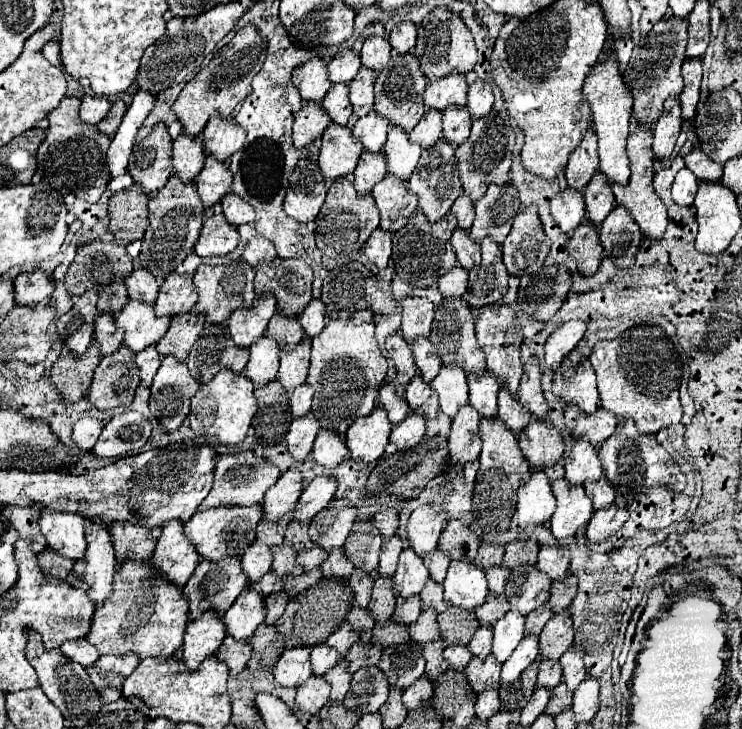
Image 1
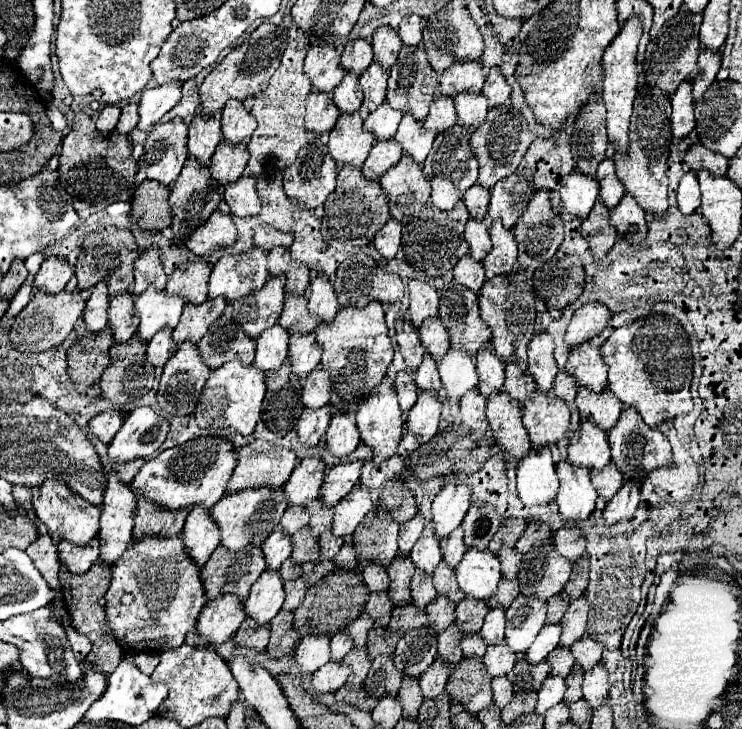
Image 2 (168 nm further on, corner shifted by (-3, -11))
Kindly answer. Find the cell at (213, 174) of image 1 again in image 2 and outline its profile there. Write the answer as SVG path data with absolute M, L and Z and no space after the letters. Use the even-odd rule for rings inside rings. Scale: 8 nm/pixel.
M221 140L211 156L211 176L219 186L235 182L243 174L247 160L249 156L245 144L227 144L227 140Z

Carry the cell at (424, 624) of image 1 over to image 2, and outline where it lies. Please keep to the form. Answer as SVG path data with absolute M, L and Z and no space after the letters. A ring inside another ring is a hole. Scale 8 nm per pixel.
M437 594L435 600L427 606L427 616L429 616L429 626L435 628L437 632L443 632L455 622L455 604L451 604L447 596Z

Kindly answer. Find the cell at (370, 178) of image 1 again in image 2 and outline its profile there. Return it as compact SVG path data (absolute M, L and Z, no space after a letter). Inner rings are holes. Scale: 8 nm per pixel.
M395 138L391 140L377 140L371 148L369 158L363 164L363 174L371 180L379 180L399 158L403 156L403 148L399 148L399 142Z

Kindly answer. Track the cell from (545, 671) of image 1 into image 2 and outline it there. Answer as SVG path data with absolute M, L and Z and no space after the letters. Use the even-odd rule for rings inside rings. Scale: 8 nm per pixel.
M557 646L549 656L549 666L551 666L551 674L557 674L557 676L567 676L571 672L571 666L575 662L575 658L571 656L571 650L569 648L563 648L563 646Z

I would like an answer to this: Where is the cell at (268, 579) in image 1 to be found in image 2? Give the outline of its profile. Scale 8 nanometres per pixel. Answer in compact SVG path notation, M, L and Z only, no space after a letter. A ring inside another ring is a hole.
M287 558L287 562L279 568L279 572L281 572L281 578L283 578L285 582L289 582L289 580L301 576L301 564L291 564L291 560Z

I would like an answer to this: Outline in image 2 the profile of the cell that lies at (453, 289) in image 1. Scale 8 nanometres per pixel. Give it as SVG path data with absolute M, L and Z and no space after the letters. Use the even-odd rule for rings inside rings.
M465 254L463 258L459 258L459 262L453 268L453 276L459 284L479 292L483 282L485 282L485 268L483 262L471 260L471 254Z

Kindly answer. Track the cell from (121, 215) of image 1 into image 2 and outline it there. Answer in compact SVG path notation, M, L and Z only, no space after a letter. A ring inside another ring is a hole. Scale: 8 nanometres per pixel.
M143 180L133 196L131 220L139 224L143 232L159 232L171 226L171 188L157 180Z

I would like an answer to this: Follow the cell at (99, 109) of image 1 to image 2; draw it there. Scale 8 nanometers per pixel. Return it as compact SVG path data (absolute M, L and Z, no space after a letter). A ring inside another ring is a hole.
M105 106L101 114L97 116L97 130L99 132L111 132L119 122L121 108L119 106Z

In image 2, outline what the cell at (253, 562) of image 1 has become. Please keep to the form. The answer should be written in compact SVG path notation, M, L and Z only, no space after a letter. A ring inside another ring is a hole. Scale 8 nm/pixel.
M275 528L271 536L263 542L265 558L267 558L267 568L279 568L291 554L291 536L285 534L281 528Z

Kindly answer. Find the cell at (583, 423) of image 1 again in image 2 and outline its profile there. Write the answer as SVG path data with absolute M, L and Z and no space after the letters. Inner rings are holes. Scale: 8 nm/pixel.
M579 388L575 404L581 412L581 418L593 420L605 432L609 432L615 426L623 406L621 400L615 400L615 396L607 392L607 388L603 388L603 392L591 392L589 388Z

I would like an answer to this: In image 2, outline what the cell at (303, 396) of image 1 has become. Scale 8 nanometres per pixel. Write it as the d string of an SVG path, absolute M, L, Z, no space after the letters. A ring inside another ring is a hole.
M319 364L315 372L311 372L311 376L307 376L307 380L303 382L301 400L307 408L315 410L327 404L329 398L331 398L331 378L327 376L327 370Z

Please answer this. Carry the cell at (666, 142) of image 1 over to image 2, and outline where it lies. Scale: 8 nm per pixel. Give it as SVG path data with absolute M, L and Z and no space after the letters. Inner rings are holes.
M691 80L683 82L673 96L673 124L671 124L671 128L673 128L675 138L685 138L695 128Z

